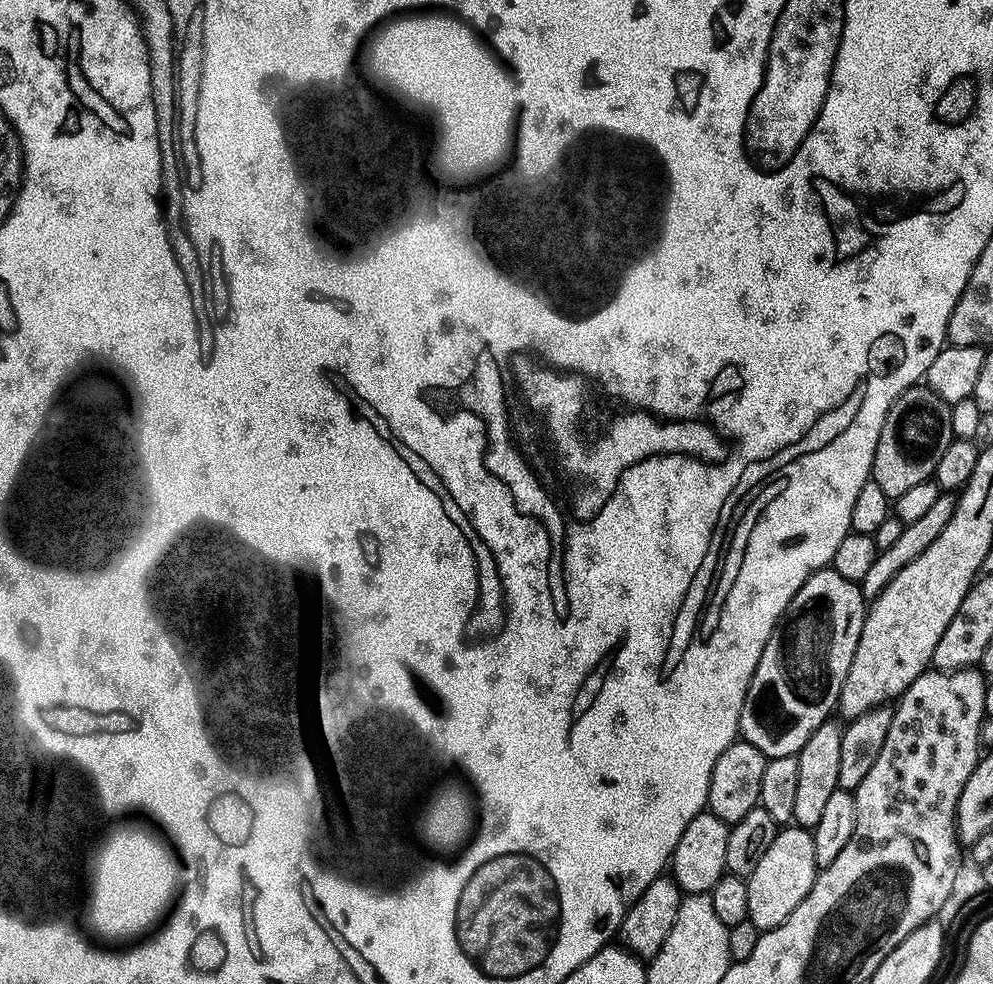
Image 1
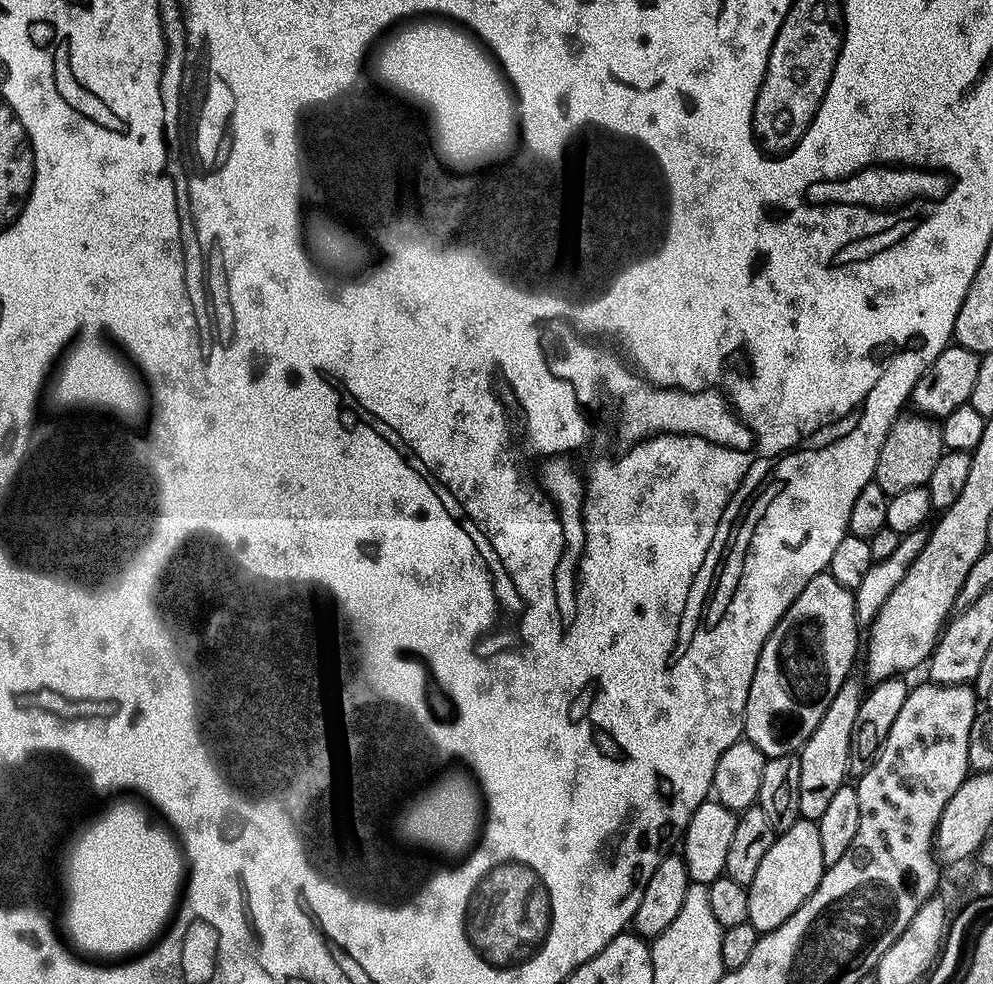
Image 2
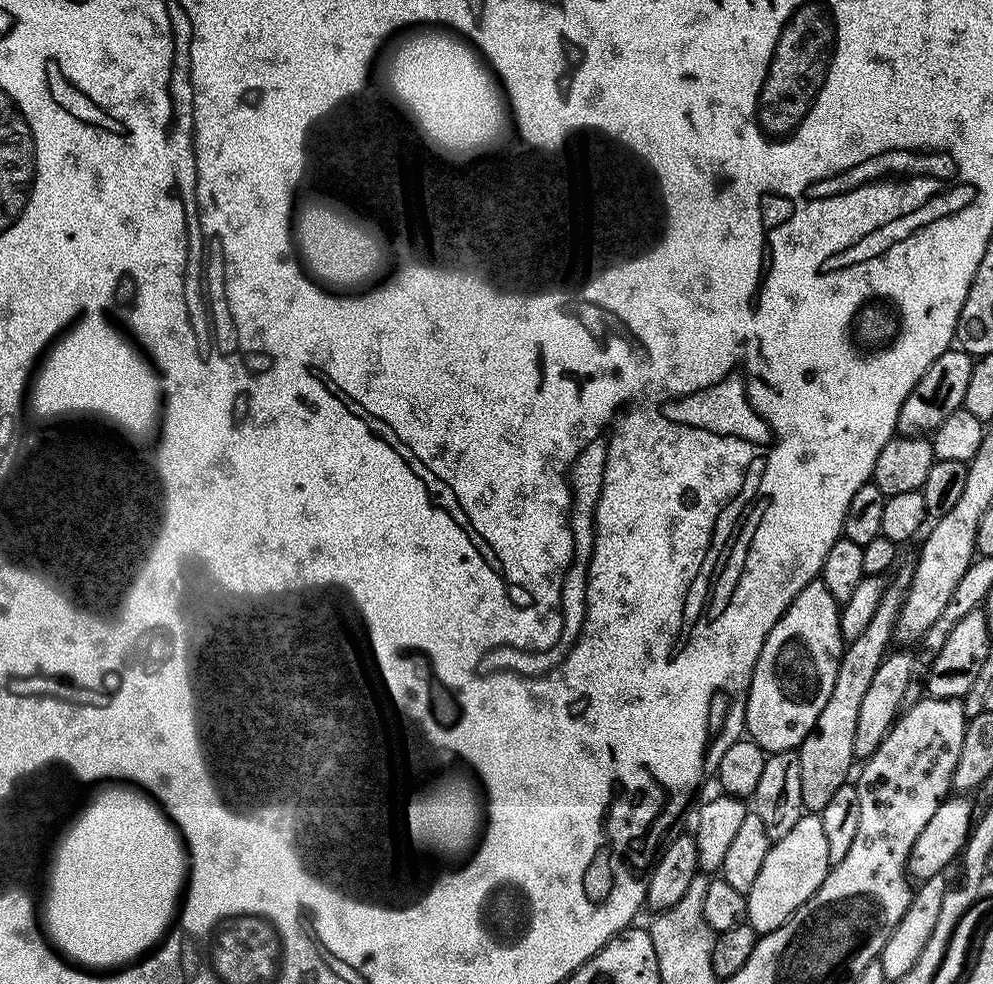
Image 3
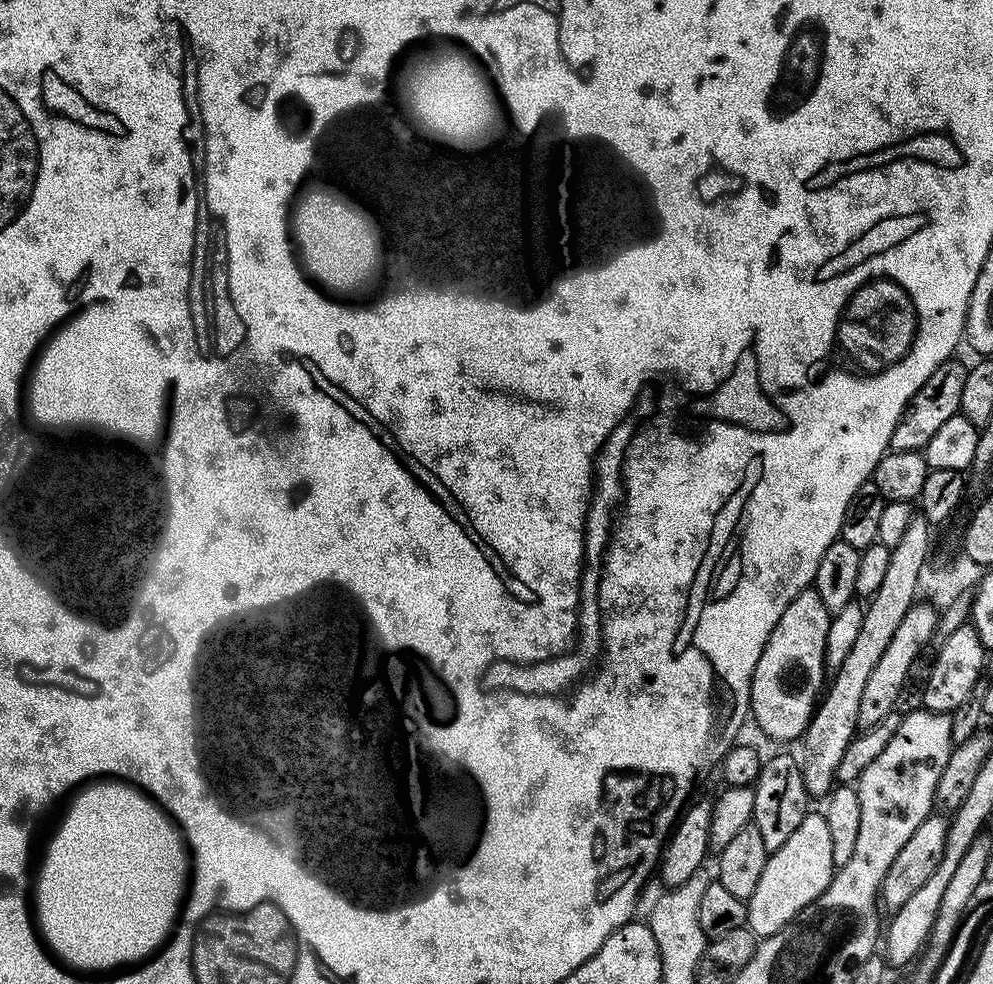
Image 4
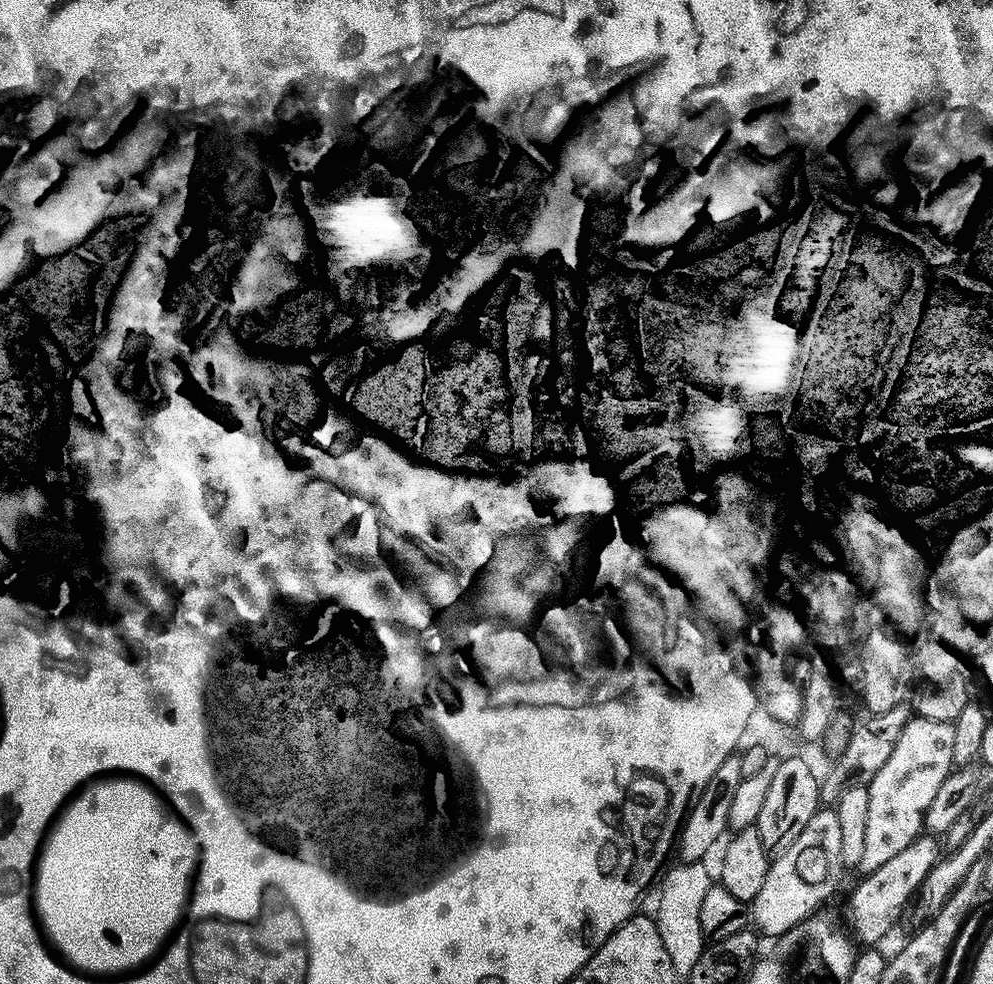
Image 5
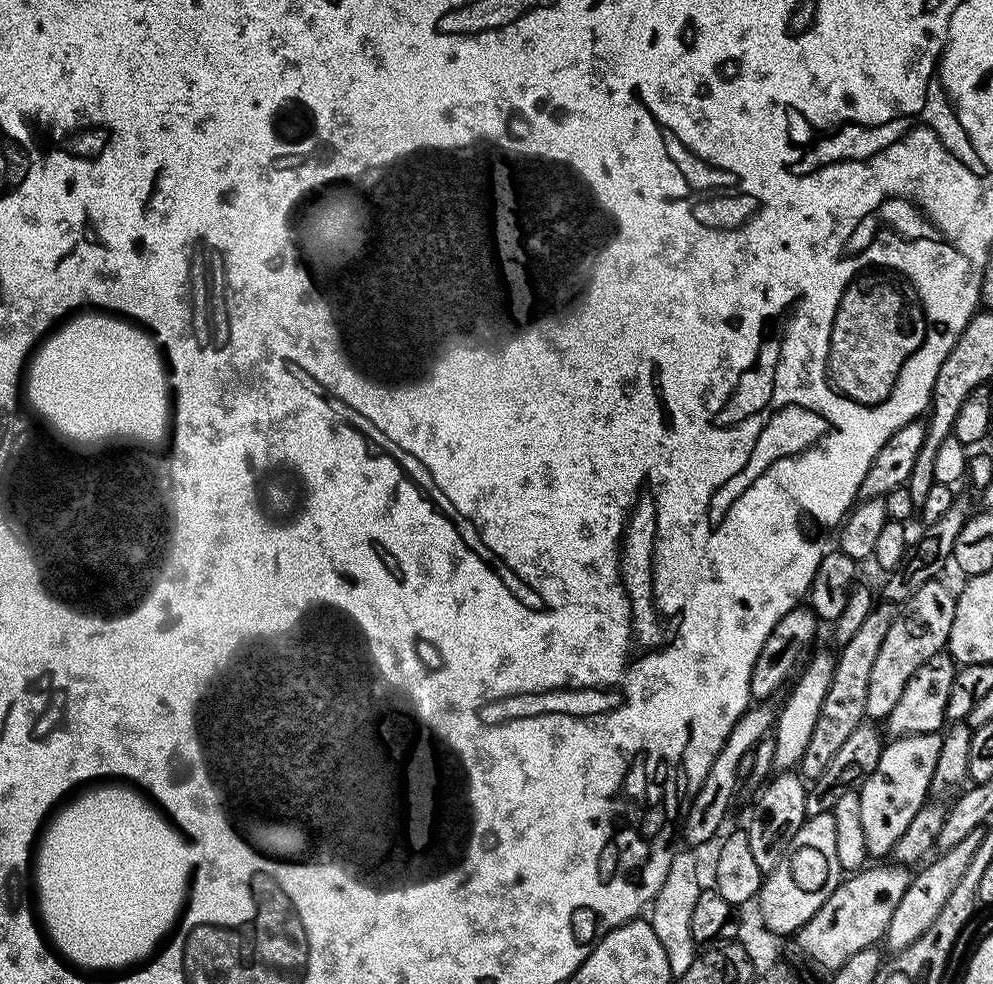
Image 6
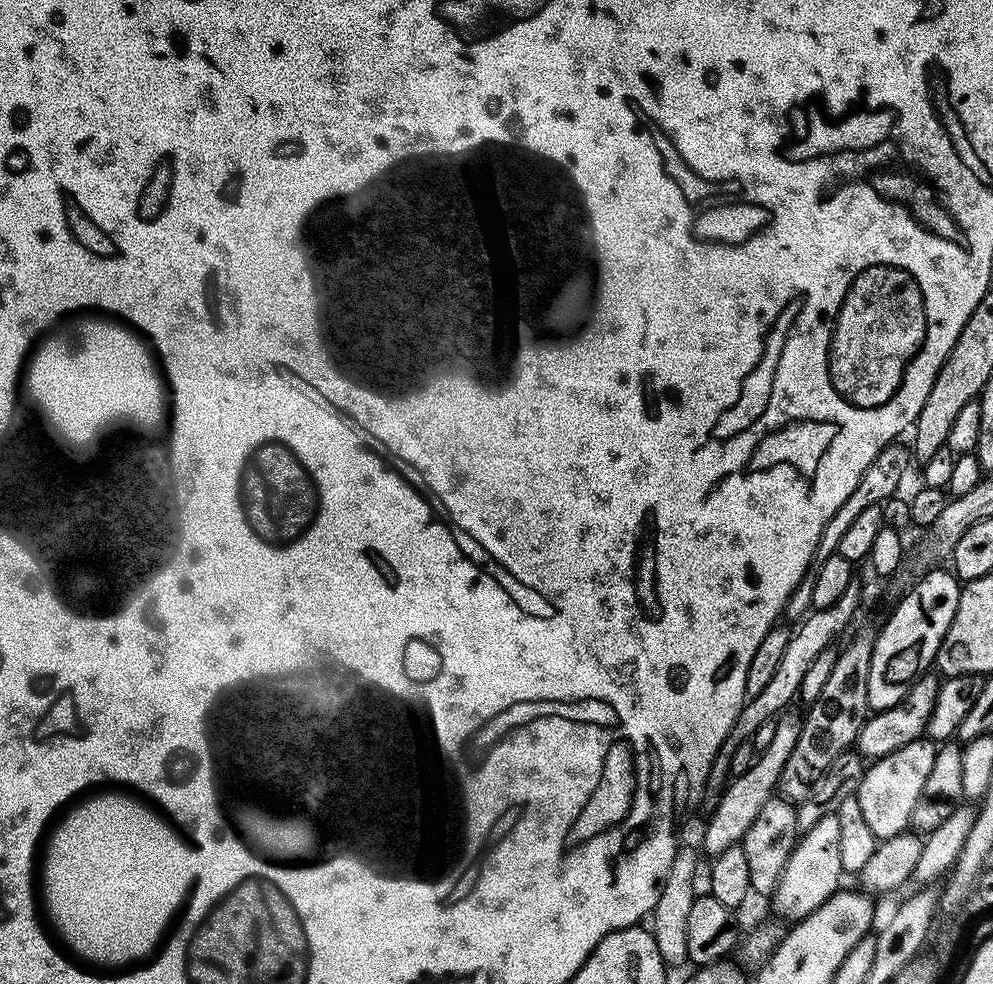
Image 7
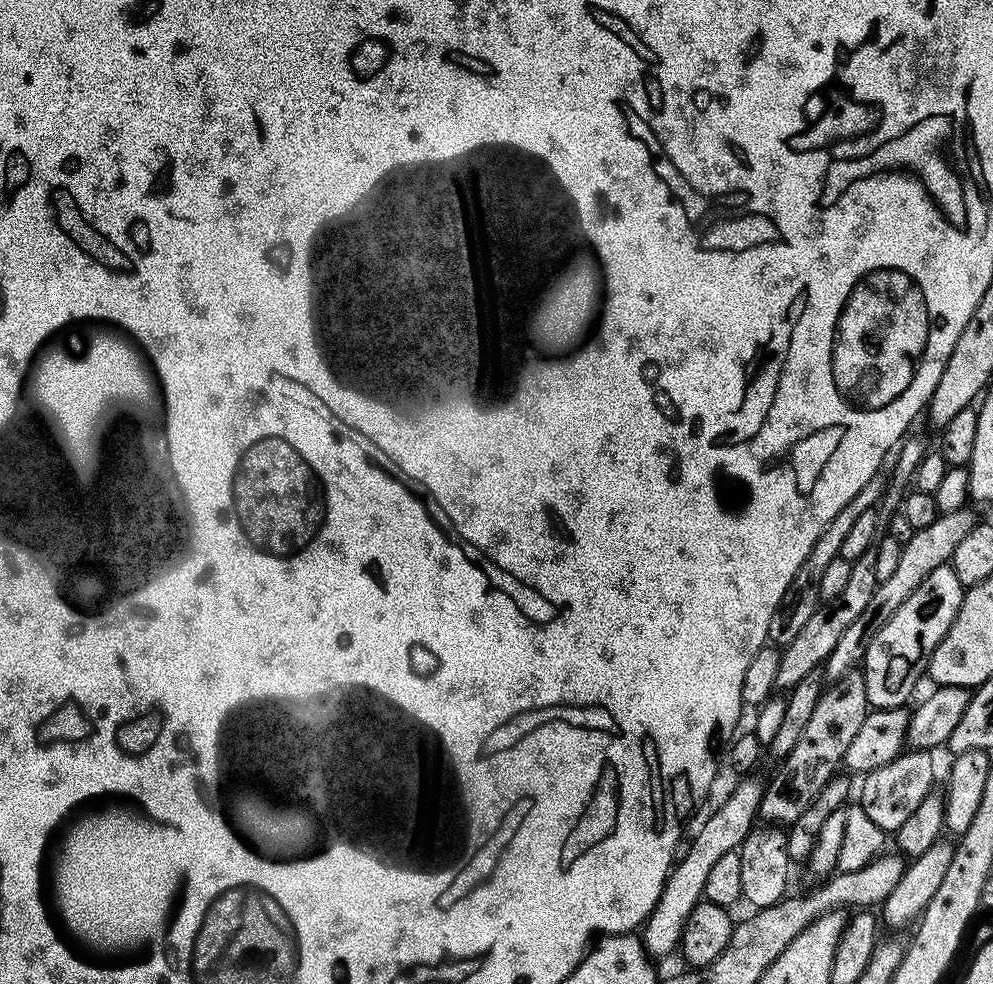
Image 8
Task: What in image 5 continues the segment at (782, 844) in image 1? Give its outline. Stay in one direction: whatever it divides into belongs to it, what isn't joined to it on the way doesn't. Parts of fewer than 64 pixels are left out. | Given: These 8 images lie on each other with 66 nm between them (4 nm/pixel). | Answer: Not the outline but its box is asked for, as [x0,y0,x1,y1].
[750,806,842,938]

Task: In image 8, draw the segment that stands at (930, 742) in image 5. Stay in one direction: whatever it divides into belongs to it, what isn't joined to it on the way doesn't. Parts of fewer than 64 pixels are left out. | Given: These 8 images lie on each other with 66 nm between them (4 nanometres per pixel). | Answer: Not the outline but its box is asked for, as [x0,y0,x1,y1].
[858,750,933,834]

